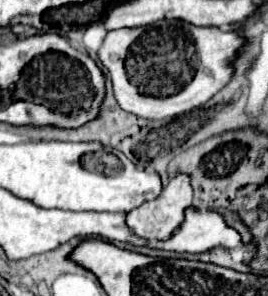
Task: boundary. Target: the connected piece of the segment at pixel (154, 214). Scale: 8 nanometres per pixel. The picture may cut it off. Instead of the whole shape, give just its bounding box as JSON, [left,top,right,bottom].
[125,174,193,240]

